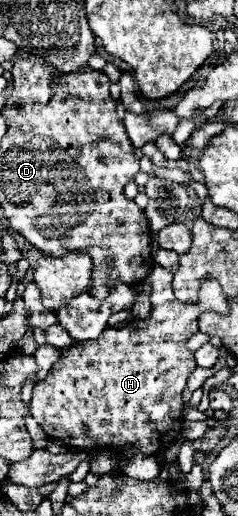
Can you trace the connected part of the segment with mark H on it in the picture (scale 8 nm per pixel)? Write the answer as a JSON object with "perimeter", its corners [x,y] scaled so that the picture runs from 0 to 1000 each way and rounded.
{"perimeter":[[[647,516],[622,547],[639,554],[630,589],[647,605],[613,620],[546,620],[513,636],[437,636],[399,659],[319,663],[286,674],[261,702],[235,705],[185,740],[143,744],[126,798],[176,826],[202,849],[269,857],[286,868],[387,872],[563,864],[597,880],[660,880],[723,860],[765,837],[765,756],[782,736],[824,713],[815,686],[782,674],[798,651],[832,643],[840,593],[765,589],[723,566],[723,535],[681,516]]]}

